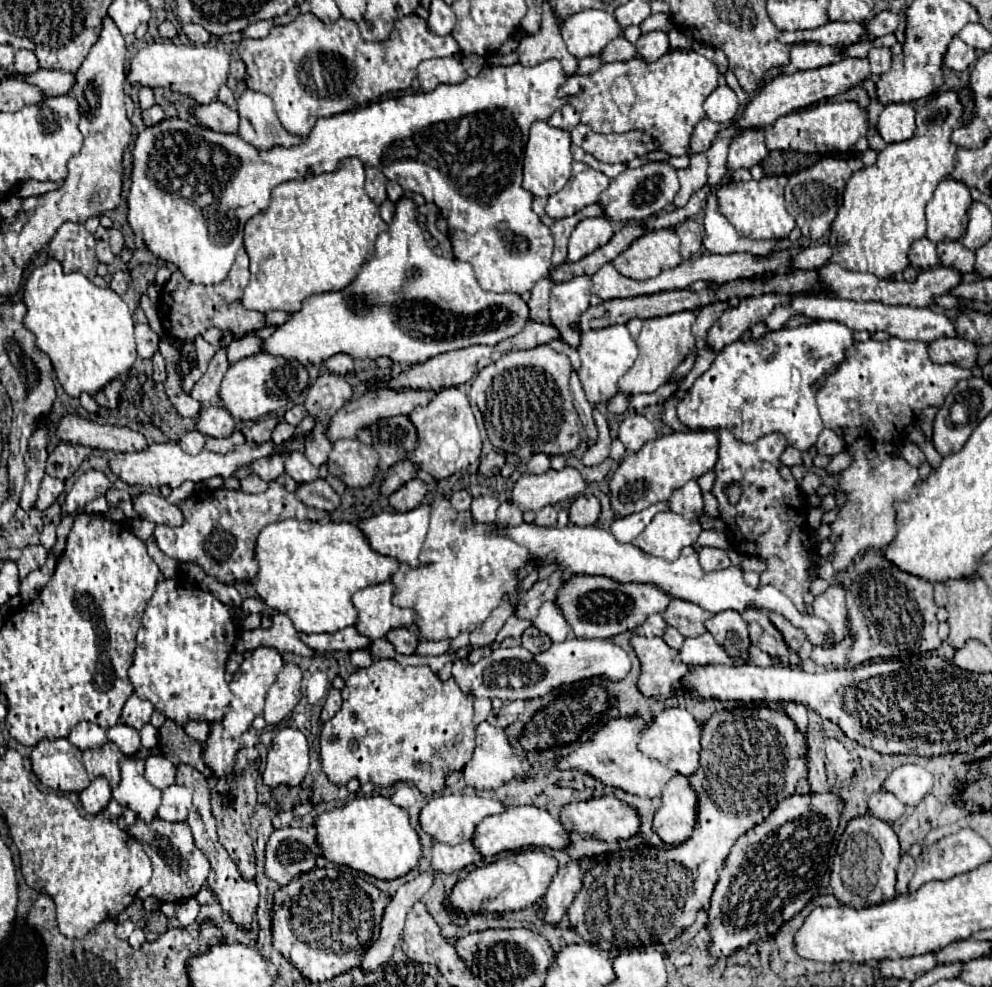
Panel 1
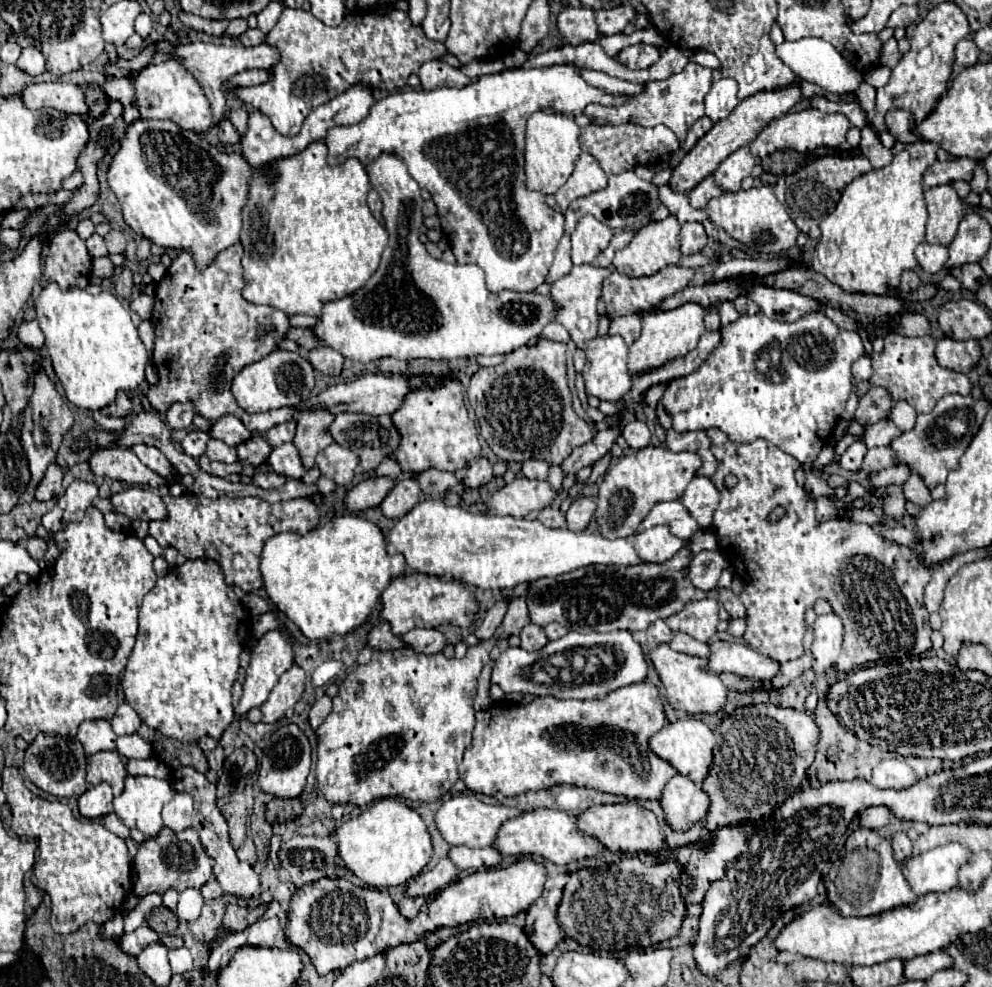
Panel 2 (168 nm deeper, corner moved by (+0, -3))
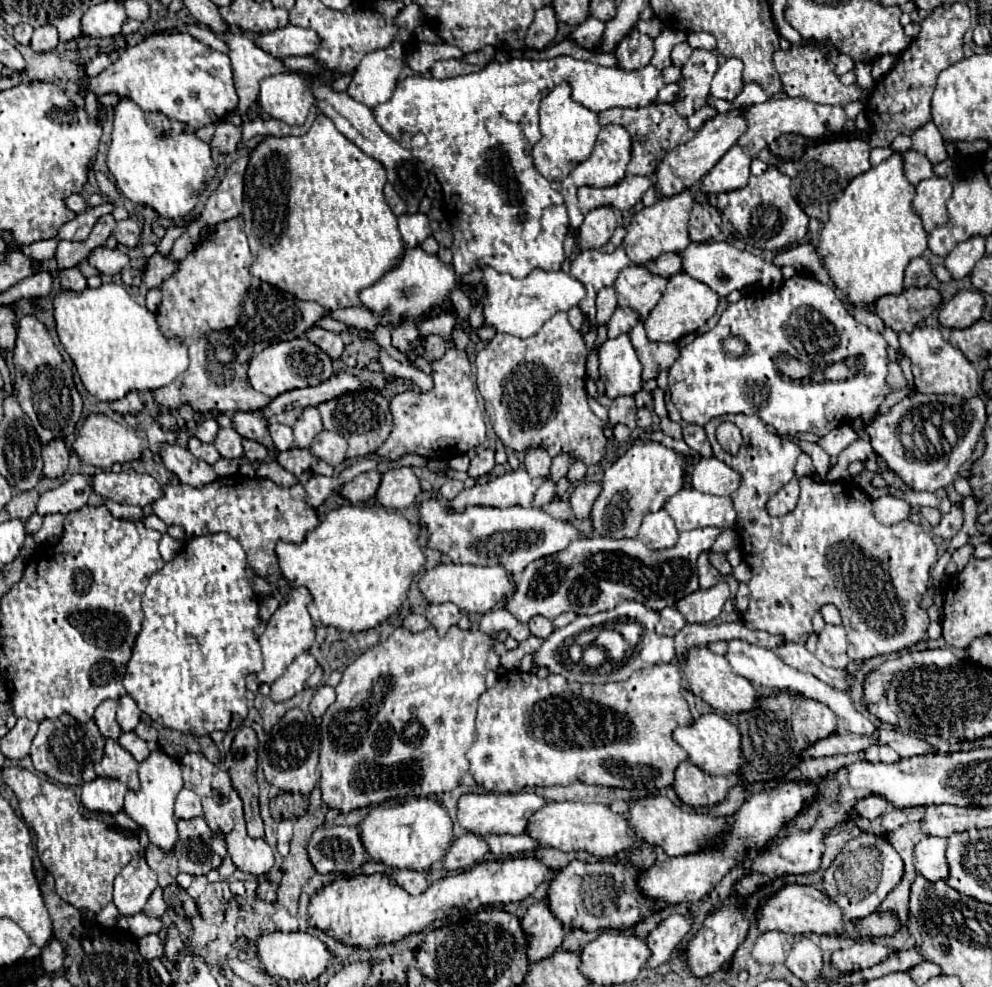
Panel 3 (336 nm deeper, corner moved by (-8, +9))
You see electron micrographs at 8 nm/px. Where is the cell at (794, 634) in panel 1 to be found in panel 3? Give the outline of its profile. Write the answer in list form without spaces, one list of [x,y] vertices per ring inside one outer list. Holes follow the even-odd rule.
[[[754,415],[716,417],[706,425],[706,435],[714,449],[714,457],[726,461],[732,469],[738,469],[742,477],[742,485],[730,495],[730,499],[738,513],[736,533],[742,543],[740,553],[752,569],[752,579],[748,583],[750,607],[746,615],[742,615],[748,629],[768,631],[770,635],[780,635],[784,641],[804,645],[812,633],[812,615],[824,603],[834,603],[840,609],[848,633],[848,657],[852,661],[894,653],[924,639],[930,619],[920,601],[928,589],[930,567],[938,561],[938,553],[932,537],[920,525],[906,519],[884,527],[872,515],[872,501],[854,481],[820,483],[810,477],[800,477],[800,499],[796,509],[782,517],[770,517],[766,513],[766,501],[794,477],[794,465],[800,455],[798,443],[770,431],[762,419]],[[724,421],[732,421],[742,431],[744,443],[736,457],[728,455],[716,441],[716,427]]]

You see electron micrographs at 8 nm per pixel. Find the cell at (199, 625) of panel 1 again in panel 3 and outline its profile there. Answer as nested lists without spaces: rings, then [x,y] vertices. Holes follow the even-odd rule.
[[[212,533],[212,535],[202,535],[202,537],[192,537],[186,547],[176,555],[174,561],[164,563],[164,567],[154,573],[148,581],[148,587],[142,595],[142,611],[144,611],[144,621],[142,621],[142,631],[136,637],[134,649],[132,649],[132,657],[128,661],[128,669],[124,675],[124,689],[128,691],[130,697],[134,697],[134,701],[138,703],[138,707],[158,725],[162,727],[170,727],[182,733],[190,733],[194,737],[202,737],[208,735],[216,729],[220,731],[232,731],[238,729],[242,725],[242,721],[248,715],[248,707],[246,707],[246,675],[248,673],[258,673],[262,669],[262,655],[260,655],[260,645],[254,637],[254,627],[258,625],[258,597],[254,597],[254,591],[250,589],[250,583],[246,579],[246,553],[242,549],[242,545],[230,537],[228,533]]]

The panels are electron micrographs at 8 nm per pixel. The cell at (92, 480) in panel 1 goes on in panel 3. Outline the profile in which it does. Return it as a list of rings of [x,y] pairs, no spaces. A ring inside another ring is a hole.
[[[72,475],[60,487],[40,495],[36,513],[38,515],[50,515],[50,513],[66,515],[70,511],[78,511],[80,507],[88,503],[90,493],[92,493],[90,475]]]

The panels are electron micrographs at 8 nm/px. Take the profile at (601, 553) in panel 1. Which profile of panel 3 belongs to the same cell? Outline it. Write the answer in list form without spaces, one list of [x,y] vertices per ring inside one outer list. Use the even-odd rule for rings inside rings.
[[[428,497],[420,503],[420,529],[428,535],[428,547],[446,555],[452,563],[470,565],[502,565],[508,573],[520,575],[528,563],[560,553],[572,541],[584,537],[570,521],[550,517],[536,507],[466,507],[464,511],[452,511],[446,501]]]

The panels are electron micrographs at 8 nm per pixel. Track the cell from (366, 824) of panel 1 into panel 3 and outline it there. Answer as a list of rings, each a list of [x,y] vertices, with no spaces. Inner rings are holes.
[[[428,797],[398,801],[390,807],[372,807],[366,819],[358,825],[366,853],[388,867],[428,871],[432,863],[442,861],[452,837],[452,821],[442,805]]]

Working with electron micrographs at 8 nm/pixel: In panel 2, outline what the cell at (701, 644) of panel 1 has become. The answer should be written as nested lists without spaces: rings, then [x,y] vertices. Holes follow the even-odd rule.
[[[712,641],[710,643],[708,669],[714,673],[738,673],[758,681],[768,681],[780,673],[780,663],[750,649],[744,643],[730,641]]]

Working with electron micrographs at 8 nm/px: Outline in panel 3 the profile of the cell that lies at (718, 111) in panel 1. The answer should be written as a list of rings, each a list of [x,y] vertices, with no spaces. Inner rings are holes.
[[[726,59],[724,65],[718,67],[714,79],[712,79],[712,87],[710,87],[710,95],[716,97],[716,99],[724,99],[724,101],[734,101],[742,87],[744,87],[744,81],[742,81],[742,71],[744,71],[744,65],[740,59]]]

